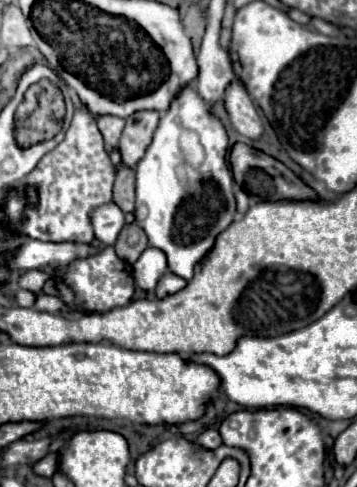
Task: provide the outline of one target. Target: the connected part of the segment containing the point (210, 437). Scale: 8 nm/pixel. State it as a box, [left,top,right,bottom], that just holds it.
[197,430,221,448]

